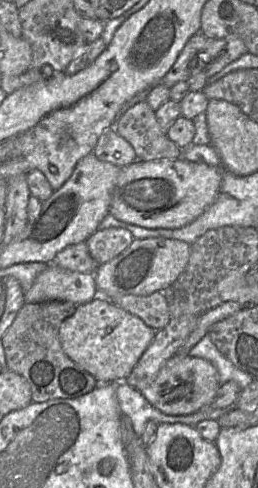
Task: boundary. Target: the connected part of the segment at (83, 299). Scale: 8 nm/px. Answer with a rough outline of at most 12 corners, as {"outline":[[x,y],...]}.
{"outline":[[50,264],[25,302],[80,305],[98,294],[94,273]]}

